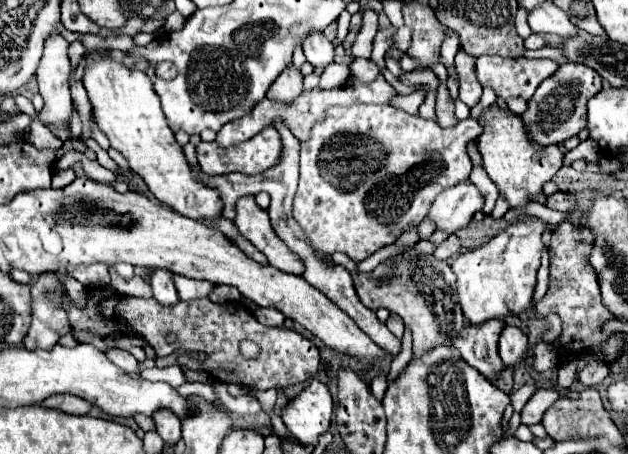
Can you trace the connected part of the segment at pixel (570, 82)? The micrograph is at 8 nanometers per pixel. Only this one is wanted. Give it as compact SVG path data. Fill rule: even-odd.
M564 63L558 71L542 81L532 99L528 101L528 109L522 113L522 121L528 137L536 145L560 145L564 139L578 135L586 127L586 103L602 89L602 79L594 69L584 69L584 65Z

